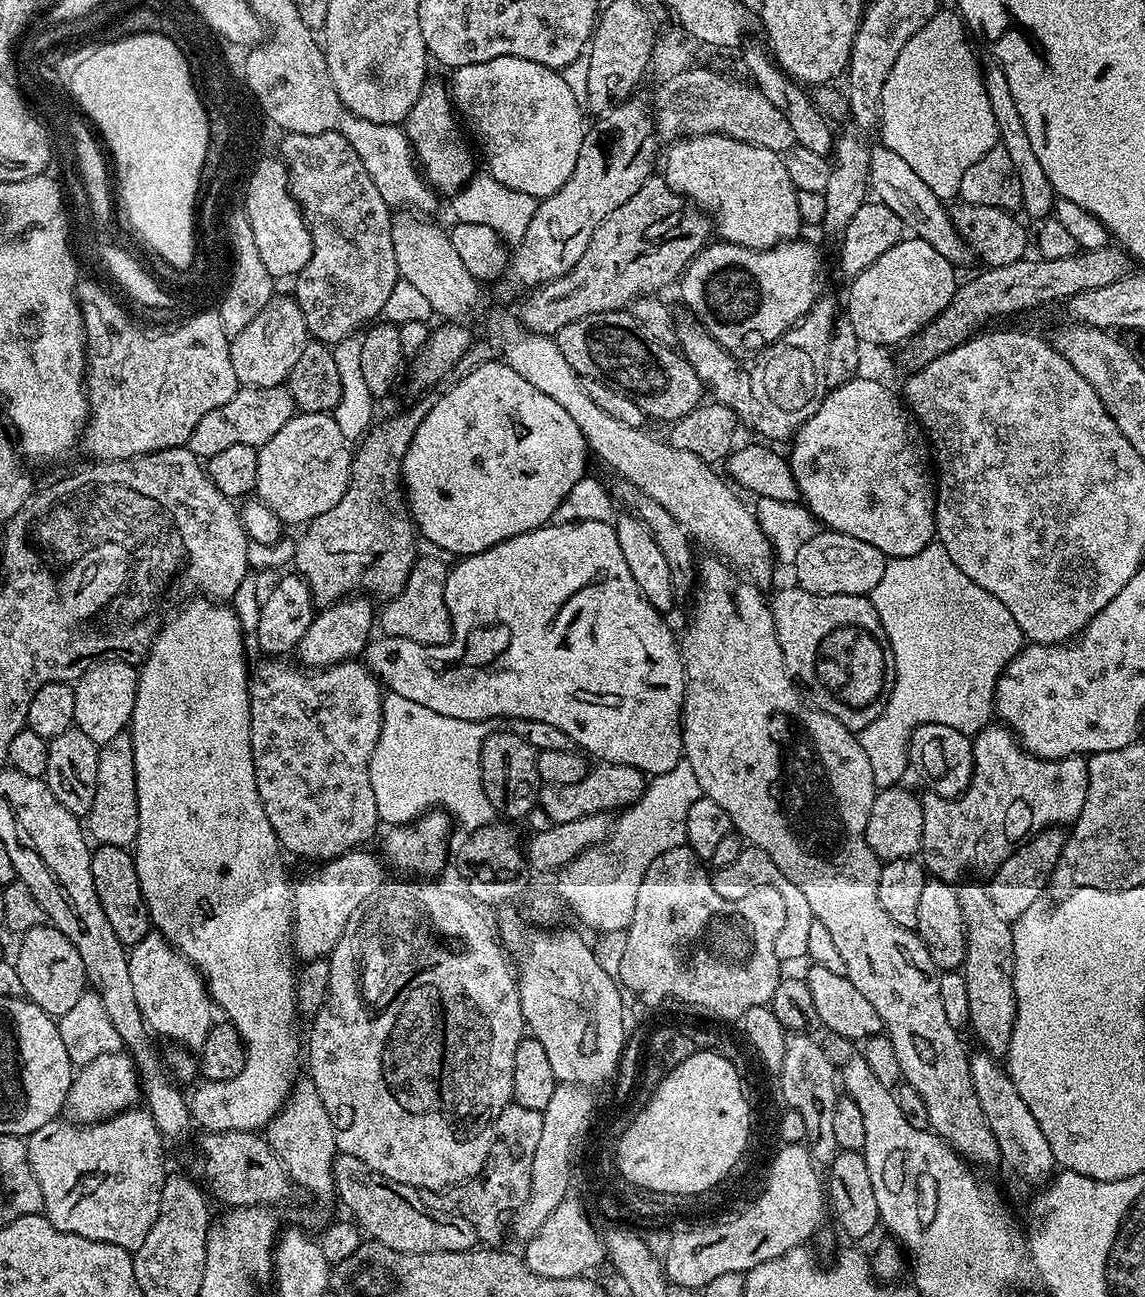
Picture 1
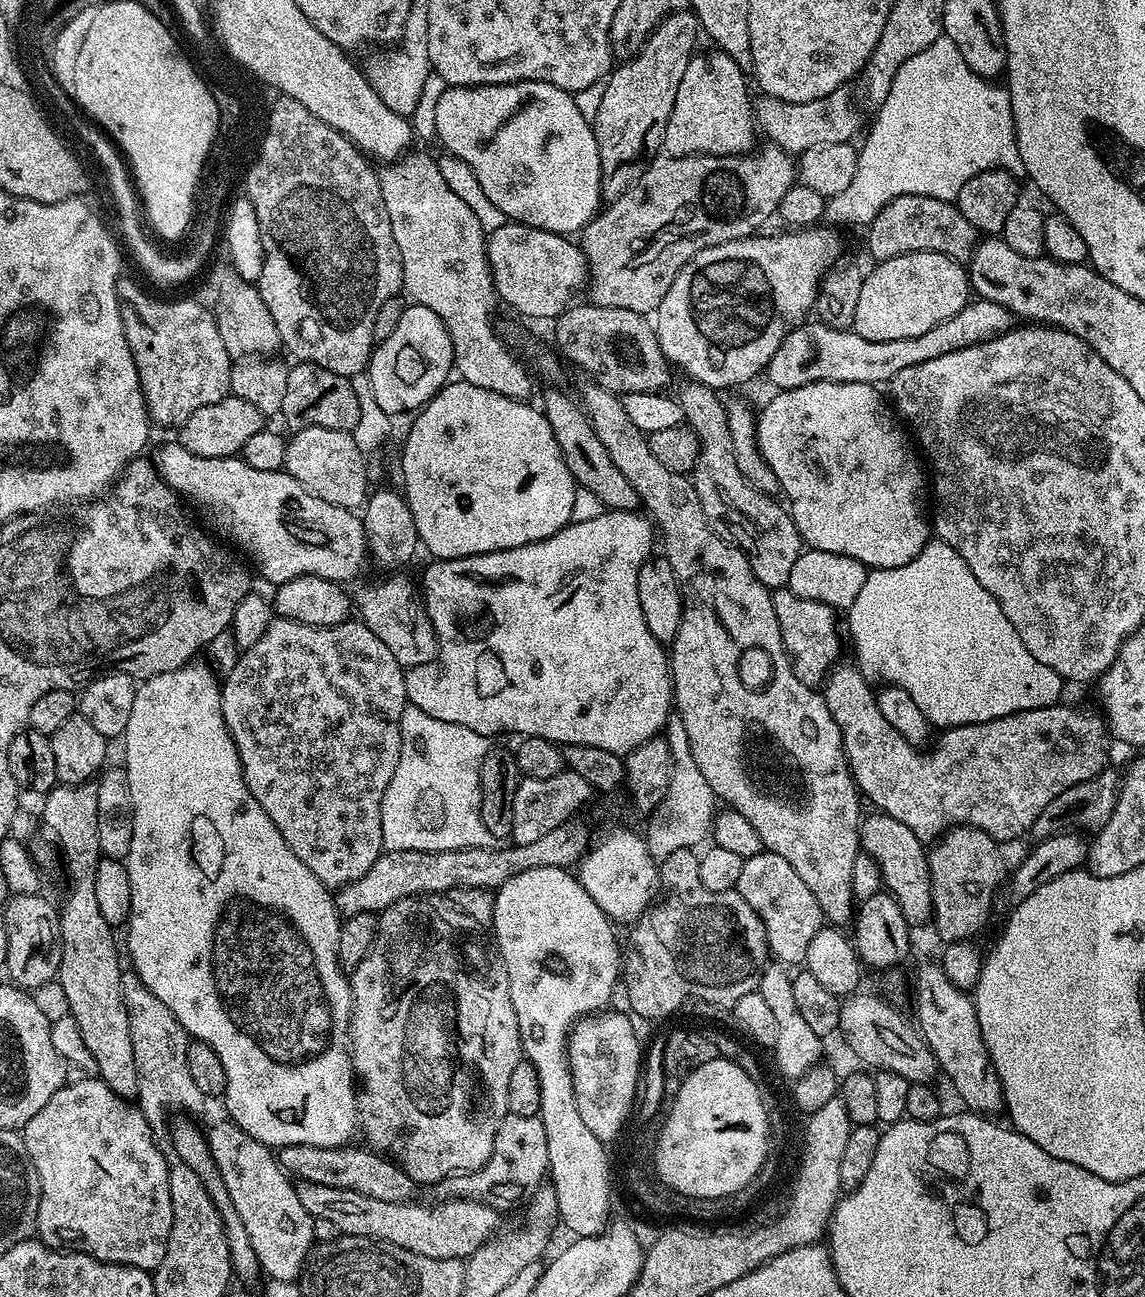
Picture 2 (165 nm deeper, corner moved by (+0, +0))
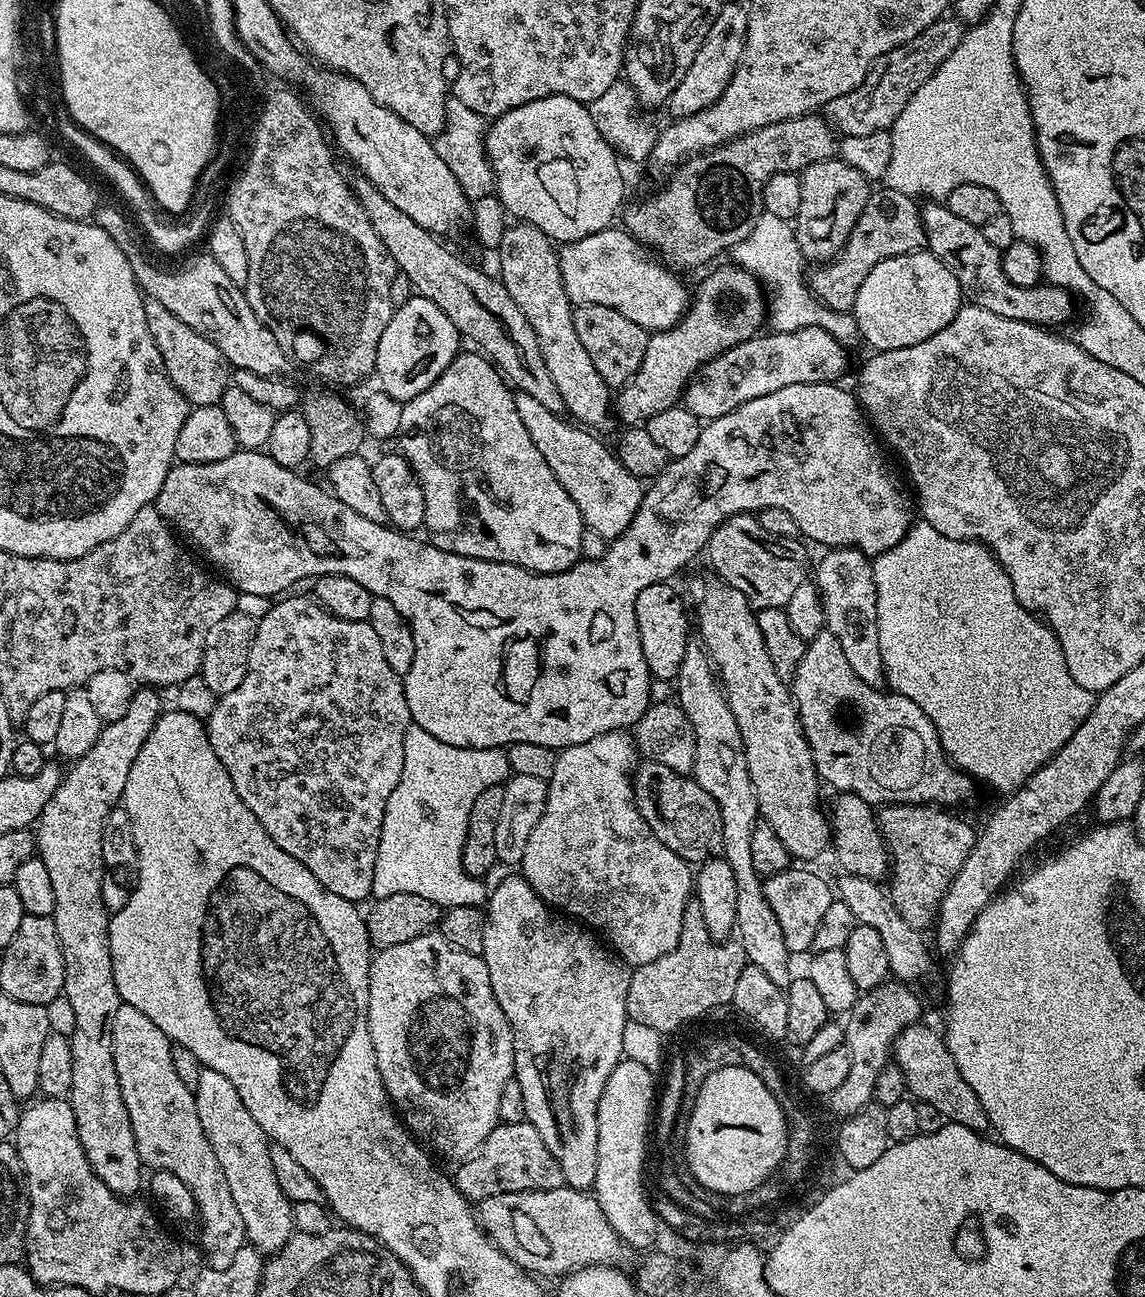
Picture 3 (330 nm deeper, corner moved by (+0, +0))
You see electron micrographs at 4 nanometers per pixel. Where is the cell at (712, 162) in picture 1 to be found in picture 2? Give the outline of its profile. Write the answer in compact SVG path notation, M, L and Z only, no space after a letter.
M712 50L709 56L693 55L692 61L686 66L686 74L682 74L682 82L678 82L678 94L674 97L674 110L670 110L670 118L666 122L663 151L669 156L739 156L751 153L754 148L752 139L758 136L758 132L754 127L754 104L751 99L748 101L748 84L750 88L750 80L745 69L740 68L738 62L734 62L734 58L730 58L725 52Z

